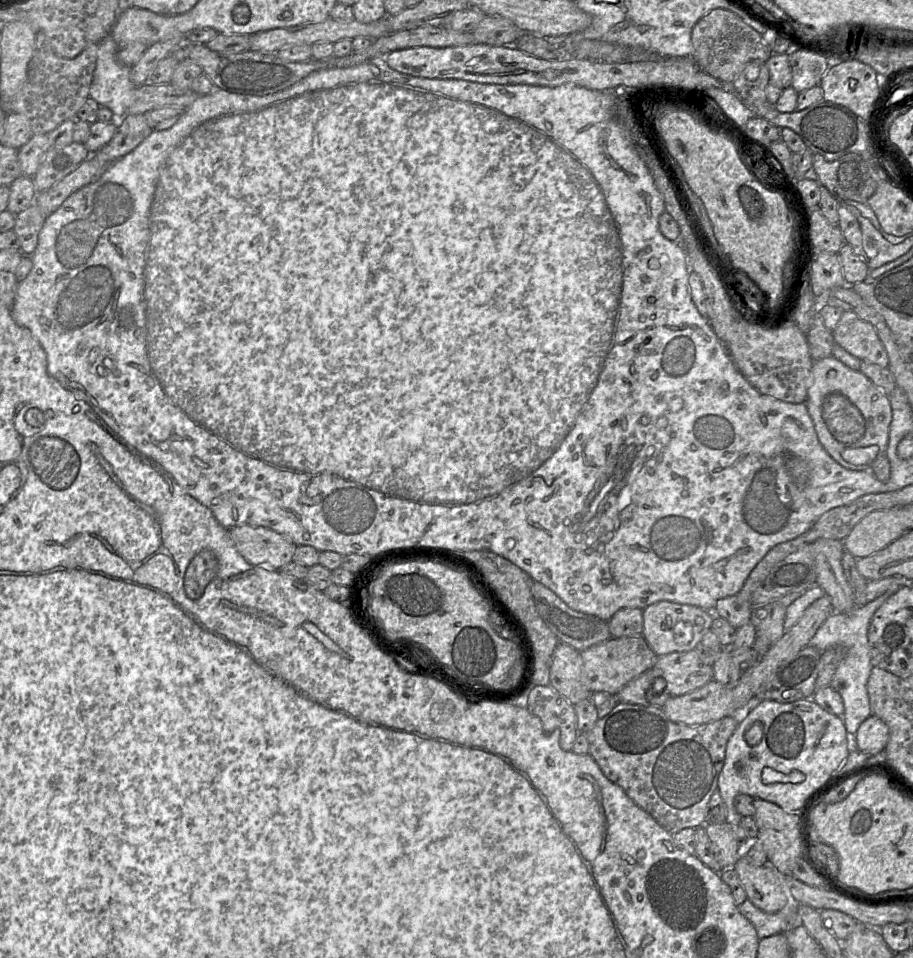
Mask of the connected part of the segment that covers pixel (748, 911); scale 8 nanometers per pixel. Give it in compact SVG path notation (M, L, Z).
M749 899L739 906L739 910L754 926L759 939L790 930L783 912L766 913L756 907Z

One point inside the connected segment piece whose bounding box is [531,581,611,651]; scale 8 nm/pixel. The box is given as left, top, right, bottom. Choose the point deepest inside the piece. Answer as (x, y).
(579, 630)

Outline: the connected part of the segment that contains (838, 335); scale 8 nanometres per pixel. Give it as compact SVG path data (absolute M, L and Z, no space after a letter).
M843 311L832 335L836 345L859 360L888 367L888 355L876 331L855 313Z

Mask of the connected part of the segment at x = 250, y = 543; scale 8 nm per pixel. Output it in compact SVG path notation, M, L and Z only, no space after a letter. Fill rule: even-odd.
M259 526L229 527L238 552L251 564L281 569L293 561L298 545L277 532Z

